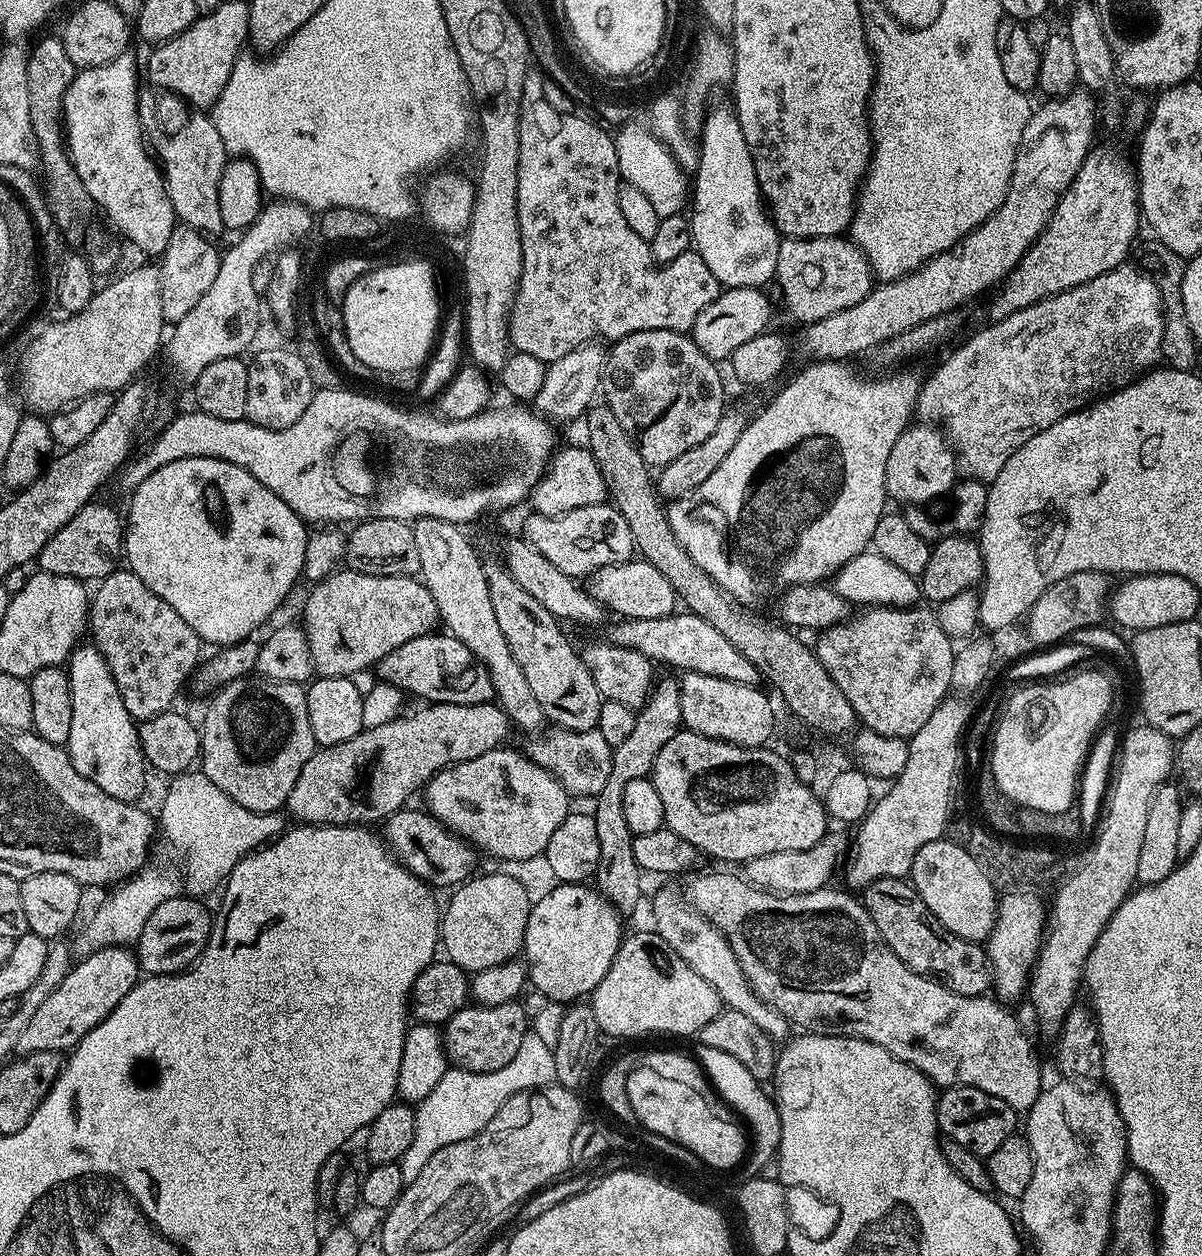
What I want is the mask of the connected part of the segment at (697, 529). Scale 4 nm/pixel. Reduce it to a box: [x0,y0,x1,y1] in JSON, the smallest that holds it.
[666,360,922,606]

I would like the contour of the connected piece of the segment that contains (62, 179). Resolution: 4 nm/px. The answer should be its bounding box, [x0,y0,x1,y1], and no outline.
[26,34,94,245]

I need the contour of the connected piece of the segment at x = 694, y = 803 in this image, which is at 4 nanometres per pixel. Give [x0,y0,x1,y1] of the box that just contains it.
[650,730,830,862]

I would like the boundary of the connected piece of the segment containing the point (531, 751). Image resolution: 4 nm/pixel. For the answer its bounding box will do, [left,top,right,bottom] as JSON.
[526,727,613,798]

